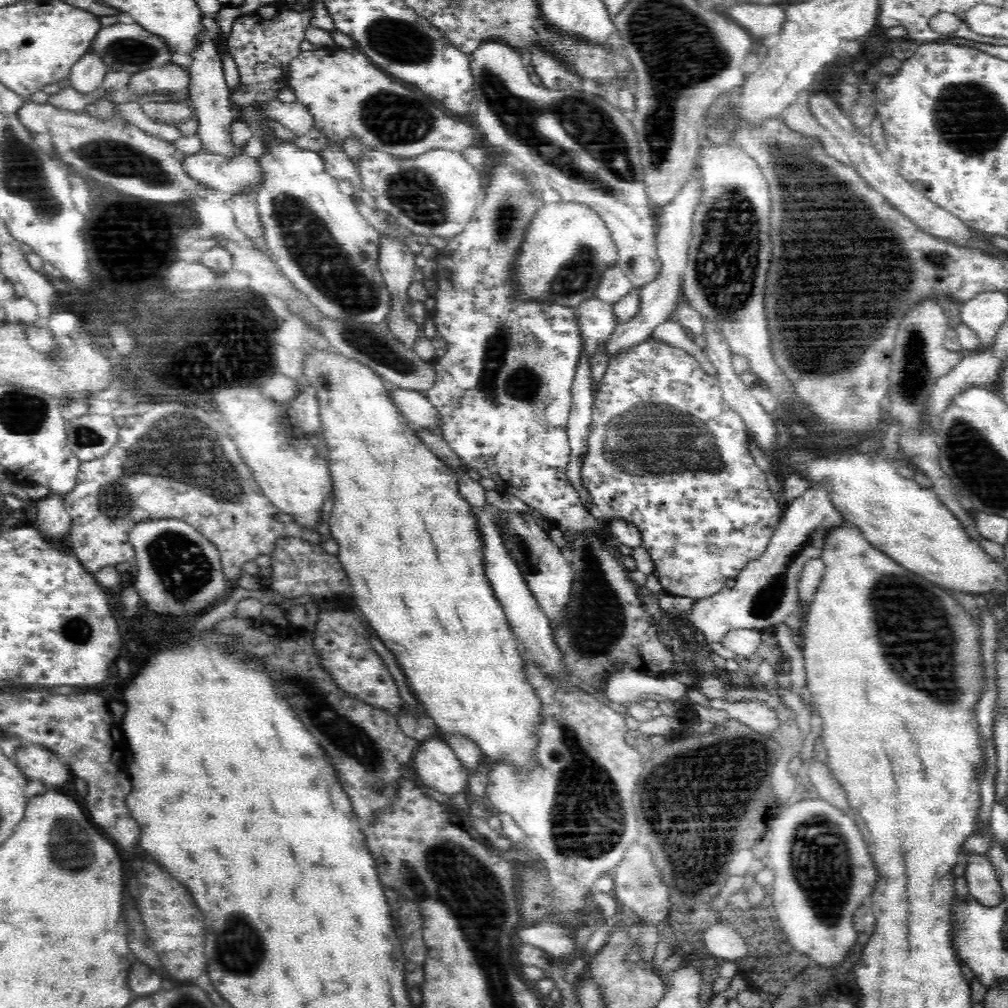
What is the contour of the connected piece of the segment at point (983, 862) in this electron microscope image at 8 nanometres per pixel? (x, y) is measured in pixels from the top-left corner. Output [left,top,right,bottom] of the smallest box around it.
[959,854,1005,906]

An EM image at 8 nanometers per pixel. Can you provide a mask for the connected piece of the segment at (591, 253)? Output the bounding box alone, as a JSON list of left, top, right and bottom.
[516,202,619,308]

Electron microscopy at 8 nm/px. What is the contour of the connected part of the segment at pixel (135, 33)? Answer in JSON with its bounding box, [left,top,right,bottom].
[89,24,172,74]

